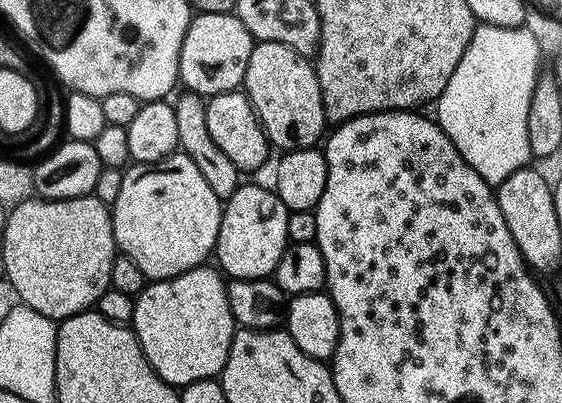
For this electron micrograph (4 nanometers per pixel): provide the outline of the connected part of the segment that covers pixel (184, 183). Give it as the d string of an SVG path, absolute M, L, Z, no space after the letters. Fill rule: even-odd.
M174 153L154 163L134 162L124 172L119 197L111 206L118 252L131 257L149 281L187 273L214 254L222 210L223 200L211 193L191 157Z

